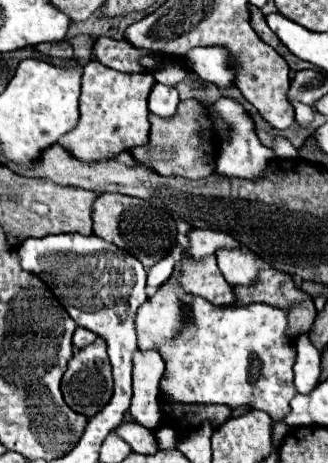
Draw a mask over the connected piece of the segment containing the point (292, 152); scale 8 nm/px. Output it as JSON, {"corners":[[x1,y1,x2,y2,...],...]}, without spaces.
{"corners":[[282,135,274,137,274,147,272,149,274,149,276,157,280,157,280,159,294,159,294,157,298,157,298,149]]}

